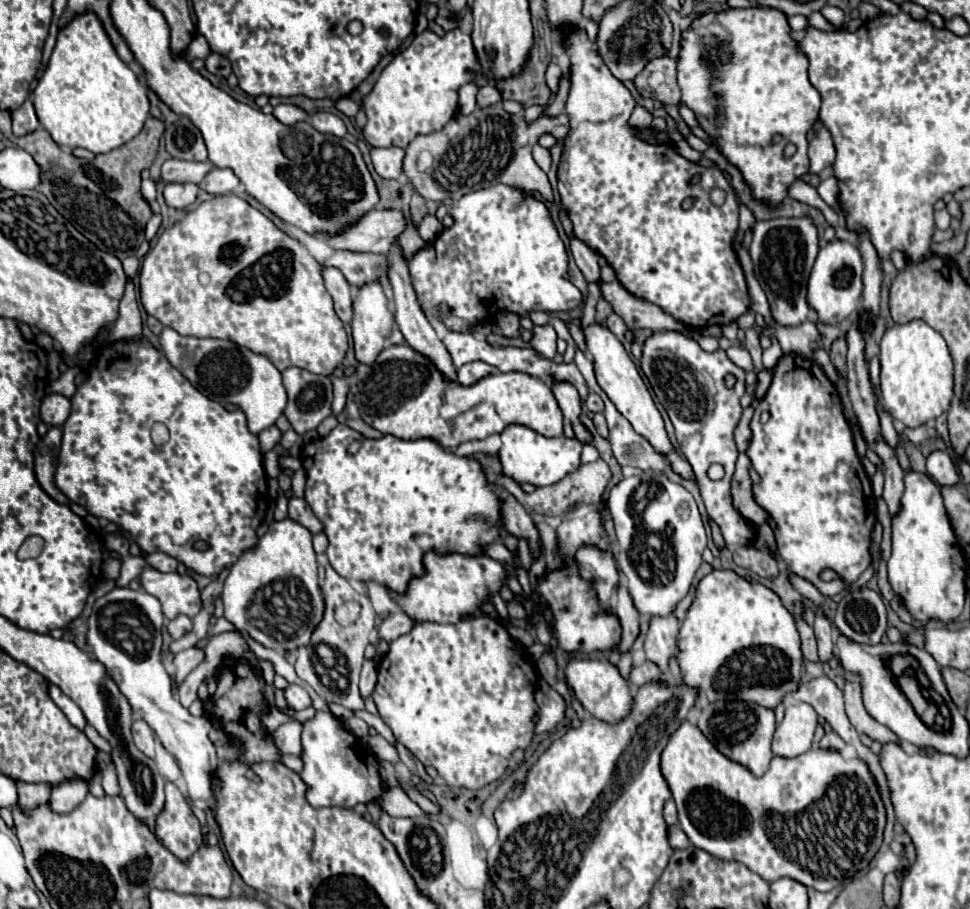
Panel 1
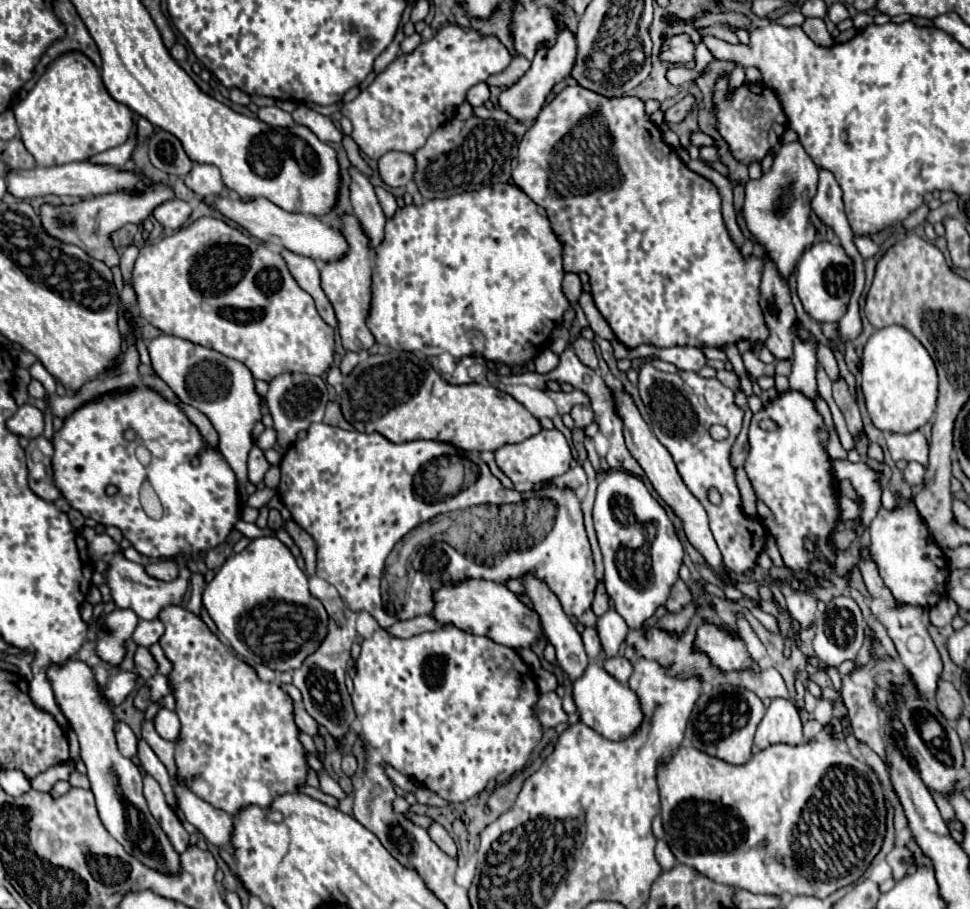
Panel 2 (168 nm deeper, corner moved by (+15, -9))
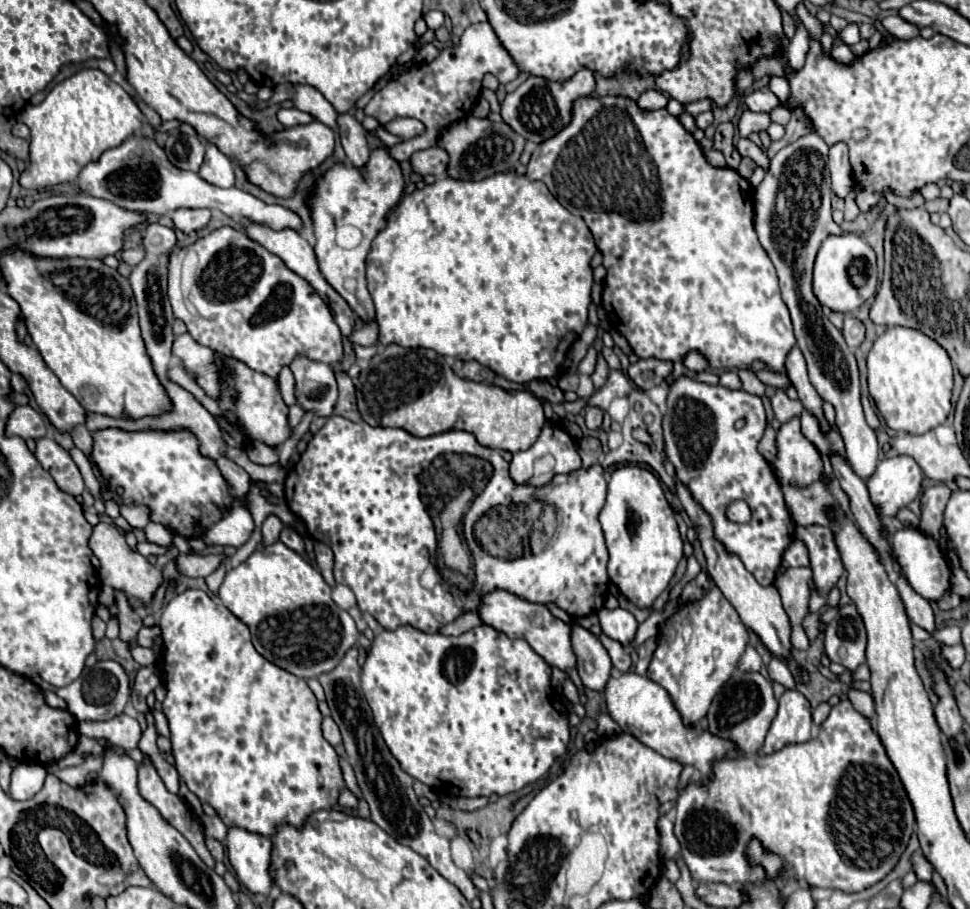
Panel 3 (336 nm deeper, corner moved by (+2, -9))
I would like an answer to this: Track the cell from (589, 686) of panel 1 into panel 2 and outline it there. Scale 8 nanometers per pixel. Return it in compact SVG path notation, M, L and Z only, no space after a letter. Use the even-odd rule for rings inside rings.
M590 663L586 673L574 681L574 701L582 723L596 729L600 735L604 735L610 741L628 739L642 725L644 719L638 695L628 685L622 685L612 675L608 675L604 667L596 663Z

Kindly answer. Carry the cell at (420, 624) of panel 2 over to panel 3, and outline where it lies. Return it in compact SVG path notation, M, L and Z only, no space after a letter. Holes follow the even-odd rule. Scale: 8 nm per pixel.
M469 611L469 613L459 615L455 621L451 621L451 623L447 623L447 625L443 625L443 627L439 629L439 633L443 633L443 635L461 635L461 633L465 633L465 631L469 631L469 629L477 627L477 625L481 625L481 621L479 621L477 613Z

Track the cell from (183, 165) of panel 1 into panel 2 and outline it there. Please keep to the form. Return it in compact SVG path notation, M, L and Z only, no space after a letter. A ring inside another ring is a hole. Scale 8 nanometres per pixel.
M154 183L144 195L128 197L128 193L108 193L104 197L84 199L84 201L74 203L74 205L42 203L38 215L40 215L40 221L42 221L42 229L50 237L54 237L62 243L78 245L90 257L106 263L108 267L114 267L114 265L120 263L120 255L112 245L112 233L122 229L126 223L140 225L148 215L152 215L152 211L158 205L162 205L164 201L170 201L172 197L174 197L174 191L166 183Z

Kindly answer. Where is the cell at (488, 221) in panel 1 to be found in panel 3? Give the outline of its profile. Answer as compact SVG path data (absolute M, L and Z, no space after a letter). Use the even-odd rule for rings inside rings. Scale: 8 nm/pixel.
M497 173L483 181L453 181L441 179L433 185L413 191L405 195L401 203L387 217L387 227L375 237L373 249L367 257L367 285L371 299L377 311L377 327L379 327L379 343L385 345L401 345L401 347L425 347L433 349L443 357L453 357L459 361L477 361L497 375L503 375L515 383L527 383L531 379L547 379L555 377L563 369L563 359L573 345L573 341L581 335L587 325L587 307L591 303L591 257L595 255L593 235L587 229L585 221L579 215L569 213L547 189L541 181L529 181L527 177L519 177L511 173Z

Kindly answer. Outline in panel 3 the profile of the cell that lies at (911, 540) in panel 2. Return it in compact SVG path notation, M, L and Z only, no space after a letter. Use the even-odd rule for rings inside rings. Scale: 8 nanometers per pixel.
M903 527L895 531L895 535L891 535L891 547L899 561L903 577L907 579L907 583L915 593L919 593L929 601L939 601L949 591L951 567L949 567L949 561L945 561L945 553L941 553L941 547L937 545L937 541L933 541L931 537L925 537L925 533L917 527Z

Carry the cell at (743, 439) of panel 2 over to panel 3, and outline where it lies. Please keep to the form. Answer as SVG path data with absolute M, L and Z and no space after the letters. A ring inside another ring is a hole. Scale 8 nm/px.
M767 425L767 429L765 429L765 433L763 433L763 439L759 441L759 453L767 459L767 461L771 461L771 459L775 459L775 453L777 453L777 449L775 449L775 429L771 427L771 425Z

